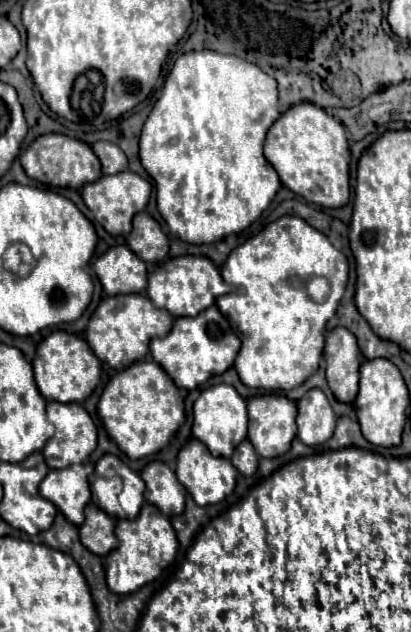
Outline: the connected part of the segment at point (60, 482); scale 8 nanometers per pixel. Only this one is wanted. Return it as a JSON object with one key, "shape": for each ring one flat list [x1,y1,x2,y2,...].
{"shape":[[69,465,65,469,51,469,39,485,39,493,53,501,57,509,73,525,83,523,83,509,91,499,89,489,91,469,87,465]]}

